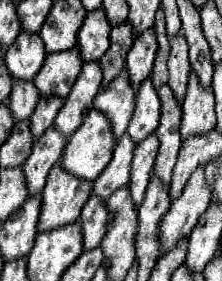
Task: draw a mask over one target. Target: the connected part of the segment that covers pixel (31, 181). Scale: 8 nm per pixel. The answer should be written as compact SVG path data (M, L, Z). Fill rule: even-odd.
M48 128L38 142L32 146L30 158L24 162L22 170L26 176L26 186L28 186L28 196L36 196L42 192L42 186L48 178L50 168L60 160L62 150L66 146L66 138Z

